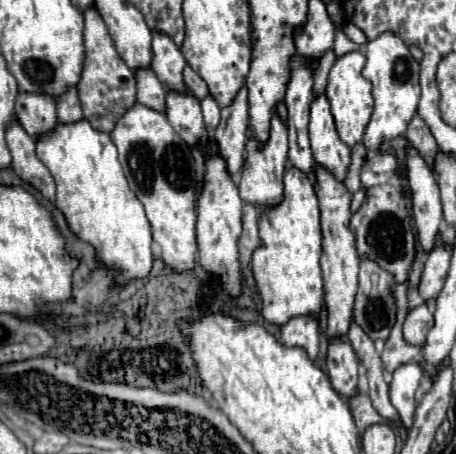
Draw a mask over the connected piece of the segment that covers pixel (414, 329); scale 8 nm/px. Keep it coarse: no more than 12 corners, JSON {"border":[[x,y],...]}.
{"border":[[421,304],[407,314],[403,336],[409,344],[423,346],[433,312]]}

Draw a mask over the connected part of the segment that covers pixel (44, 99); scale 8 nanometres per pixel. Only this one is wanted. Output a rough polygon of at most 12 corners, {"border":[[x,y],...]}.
{"border":[[19,92],[15,114],[29,136],[57,122],[49,94]]}

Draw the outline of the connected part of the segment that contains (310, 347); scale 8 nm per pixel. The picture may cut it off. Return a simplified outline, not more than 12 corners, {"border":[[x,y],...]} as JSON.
{"border":[[313,314],[293,316],[281,326],[285,346],[301,346],[315,360],[319,328]]}

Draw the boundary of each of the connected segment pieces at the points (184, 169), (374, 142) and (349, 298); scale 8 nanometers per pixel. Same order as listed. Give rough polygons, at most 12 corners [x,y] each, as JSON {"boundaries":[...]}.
{"boundaries":[[[163,112],[111,130],[159,256],[193,268],[195,160]],[[397,34],[365,46],[375,110],[363,144],[405,134],[419,102],[419,62]],[[315,164],[327,336],[345,336],[359,272],[353,194]]]}

